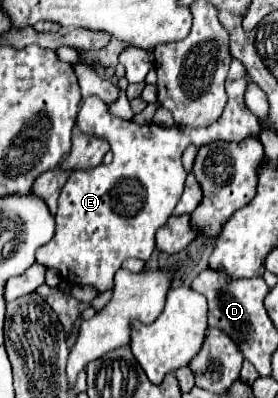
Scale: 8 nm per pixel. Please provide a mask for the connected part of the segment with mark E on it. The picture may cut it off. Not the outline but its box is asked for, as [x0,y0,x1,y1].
[37,59,261,293]

